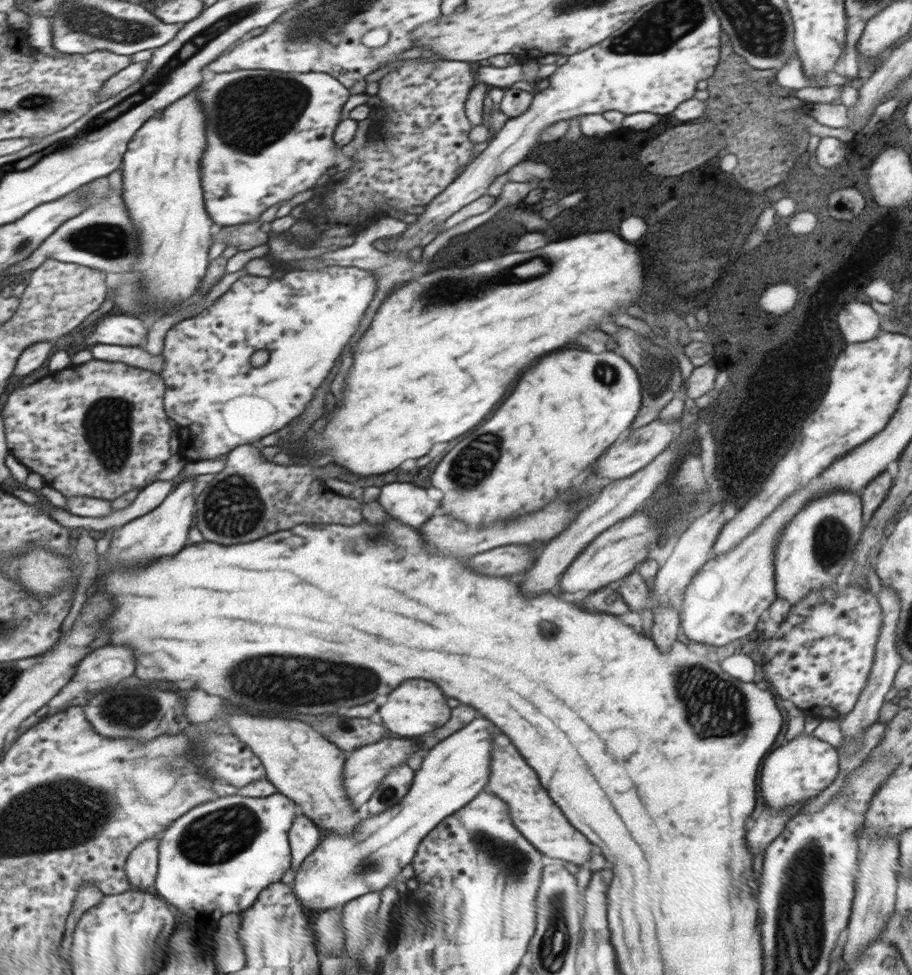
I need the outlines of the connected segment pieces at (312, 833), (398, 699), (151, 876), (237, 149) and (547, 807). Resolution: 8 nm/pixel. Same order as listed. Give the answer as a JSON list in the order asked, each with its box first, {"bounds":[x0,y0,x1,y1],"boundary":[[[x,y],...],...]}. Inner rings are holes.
[{"bounds":[288,813,320,870],"boundary":[[[299,813],[288,831],[291,849],[291,868],[298,870],[305,858],[312,855],[320,845],[320,830],[304,814]]]},{"bounds":[378,680,452,737],"boundary":[[[408,680],[388,694],[388,702],[380,706],[378,712],[390,734],[398,734],[396,737],[409,737],[420,736],[444,726],[450,720],[452,709],[446,704],[446,698],[440,692],[440,688],[432,682]]]},{"bounds":[125,838,159,889],"boundary":[[[159,838],[146,840],[130,854],[125,867],[133,889],[154,887],[158,875],[158,846]]]},{"bounds":[196,70,349,227],"boundary":[[[232,70],[230,72],[220,72],[208,82],[202,81],[196,88],[199,101],[203,104],[207,123],[206,138],[207,145],[201,158],[201,174],[202,188],[204,194],[205,209],[207,213],[214,219],[216,225],[220,227],[234,226],[242,223],[249,223],[259,218],[260,214],[268,210],[274,204],[286,202],[296,194],[304,192],[304,190],[314,189],[318,178],[322,178],[322,174],[326,174],[328,169],[335,166],[334,161],[339,146],[334,142],[333,136],[336,126],[339,123],[340,112],[342,106],[346,104],[349,97],[349,89],[347,89],[339,80],[332,77],[328,73],[308,72],[308,73],[284,73],[272,72],[272,70]]]},{"bounds":[484,731,596,865],"boundary":[[[495,731],[492,748],[490,778],[484,791],[494,793],[506,802],[510,822],[516,830],[546,857],[576,865],[588,863],[596,847],[570,825],[558,805],[546,794],[547,790],[535,770],[532,770],[510,738]]]}]

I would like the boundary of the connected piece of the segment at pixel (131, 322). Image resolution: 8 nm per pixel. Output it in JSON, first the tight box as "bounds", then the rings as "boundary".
{"bounds":[86,313,146,346],"boundary":[[[122,313],[106,314],[86,338],[86,344],[118,344],[119,346],[138,346],[146,340],[146,328],[142,320]]]}

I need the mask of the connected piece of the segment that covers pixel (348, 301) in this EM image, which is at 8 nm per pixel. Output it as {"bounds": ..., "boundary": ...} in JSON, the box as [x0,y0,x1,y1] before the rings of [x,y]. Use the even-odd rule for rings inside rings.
{"bounds":[162,266,378,462],"boundary":[[[331,266],[319,271],[296,269],[296,272],[286,272],[288,274],[279,272],[270,277],[248,274],[240,277],[202,313],[183,319],[168,332],[162,354],[162,378],[168,387],[164,404],[170,418],[179,427],[178,452],[188,462],[213,460],[237,446],[256,445],[261,438],[284,428],[300,416],[316,388],[334,368],[336,358],[358,333],[360,321],[378,287],[374,273],[356,267]],[[259,350],[268,350],[270,360],[256,368],[250,364],[250,359]]]}

